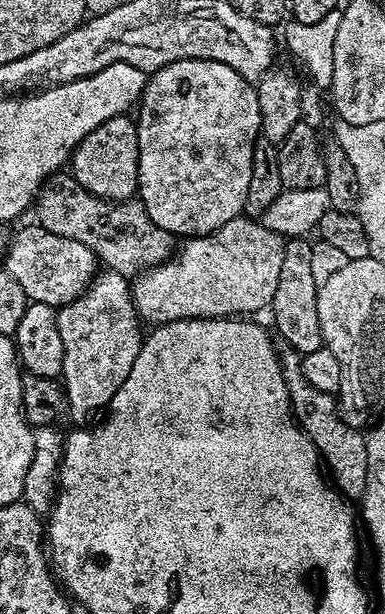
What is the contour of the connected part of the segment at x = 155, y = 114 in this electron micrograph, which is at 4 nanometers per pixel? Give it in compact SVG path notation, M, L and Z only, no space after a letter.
M185 59L170 63L153 72L147 78L146 87L142 90L142 98L137 104L136 122L138 125L138 193L137 198L146 206L148 217L156 221L160 229L170 231L176 237L201 237L219 231L228 221L239 218L245 212L248 185L252 185L252 153L256 141L260 138L261 117L257 90L251 80L246 79L236 69L228 69L228 65L220 65L220 61L204 61L203 59Z

